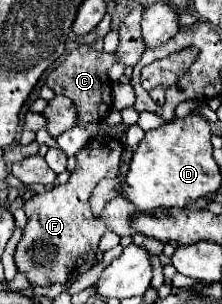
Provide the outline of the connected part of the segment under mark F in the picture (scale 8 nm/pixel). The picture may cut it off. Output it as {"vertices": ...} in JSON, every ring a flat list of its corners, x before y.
{"vertices":[[108,137,90,141,76,153,76,169,72,171,68,183,56,185,52,191,36,193,24,203,28,225,16,247,16,267,28,275,30,285,52,285,64,283,82,263,92,261,98,253,98,243,106,229,114,231,118,237,134,235,130,225,130,213,136,207,126,199,108,201,100,215,92,213,90,197,96,185,104,177,118,175,118,163,124,145,120,139]]}

